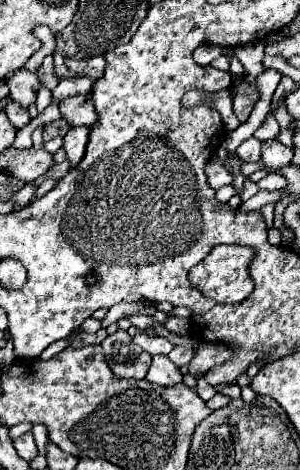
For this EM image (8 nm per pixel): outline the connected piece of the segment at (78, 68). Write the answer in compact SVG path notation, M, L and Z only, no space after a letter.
M94 56L90 60L72 60L72 58L68 60L68 58L64 58L64 62L78 76L86 76L86 78L94 78L94 80L104 76L104 68L106 68L104 56Z

